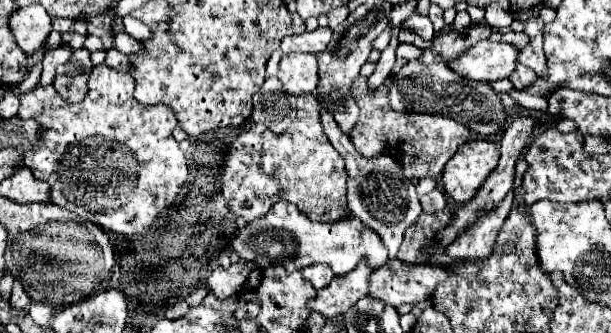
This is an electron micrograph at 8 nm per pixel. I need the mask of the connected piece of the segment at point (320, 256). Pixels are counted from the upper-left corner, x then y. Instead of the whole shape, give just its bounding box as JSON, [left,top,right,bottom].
[229,202,387,276]

